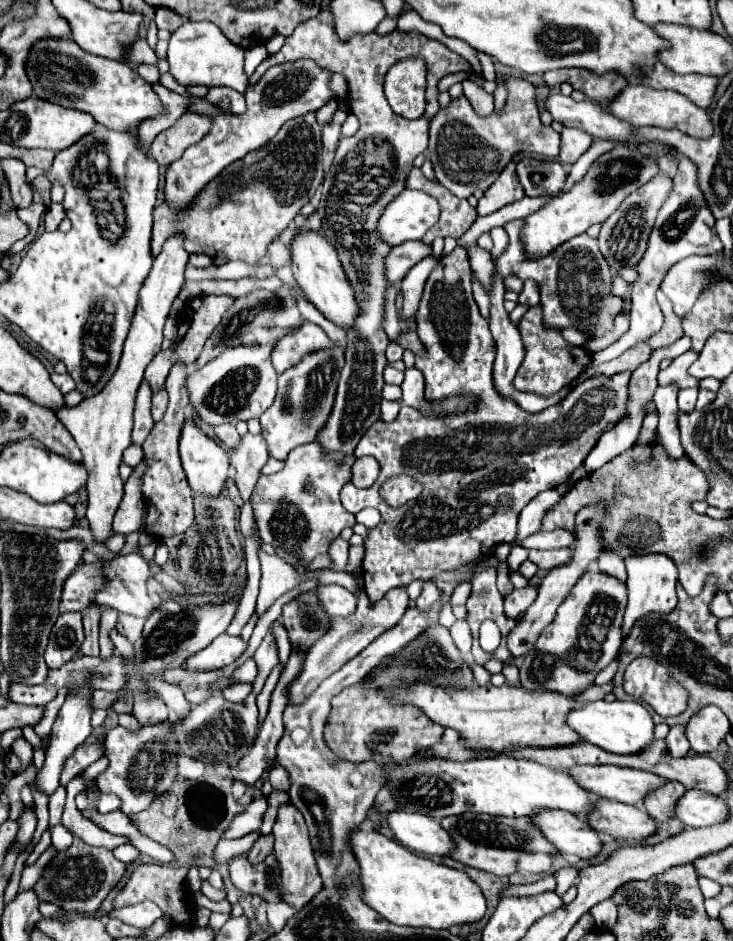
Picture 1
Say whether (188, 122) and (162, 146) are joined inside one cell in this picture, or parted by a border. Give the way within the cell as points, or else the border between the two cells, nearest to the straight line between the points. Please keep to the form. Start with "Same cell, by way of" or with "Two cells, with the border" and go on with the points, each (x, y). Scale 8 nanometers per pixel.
Same cell, by way of (172, 151), (164, 147)

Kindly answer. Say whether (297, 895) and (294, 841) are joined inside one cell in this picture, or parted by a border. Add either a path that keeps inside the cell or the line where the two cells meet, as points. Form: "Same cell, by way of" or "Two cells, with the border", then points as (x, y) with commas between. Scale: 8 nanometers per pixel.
Same cell, by way of (302, 868)

